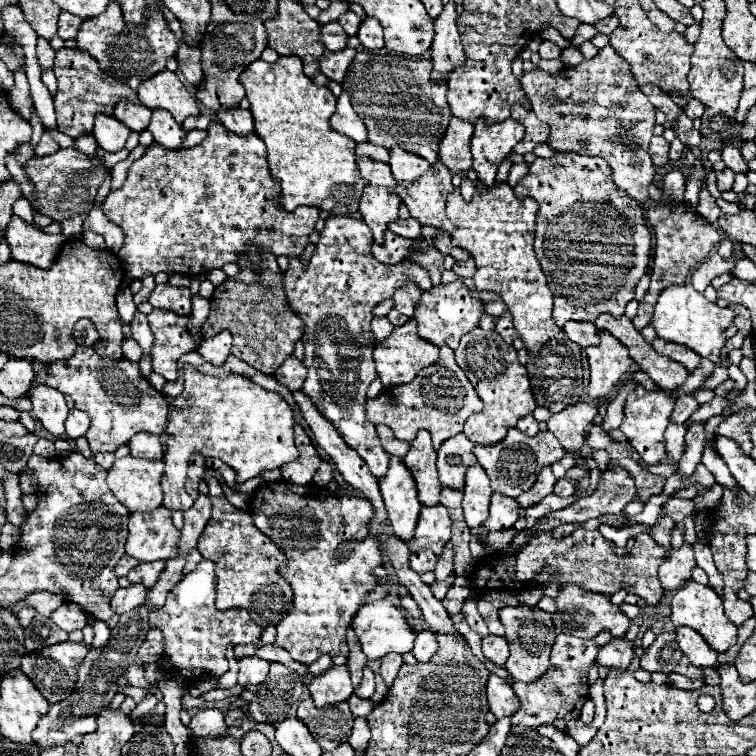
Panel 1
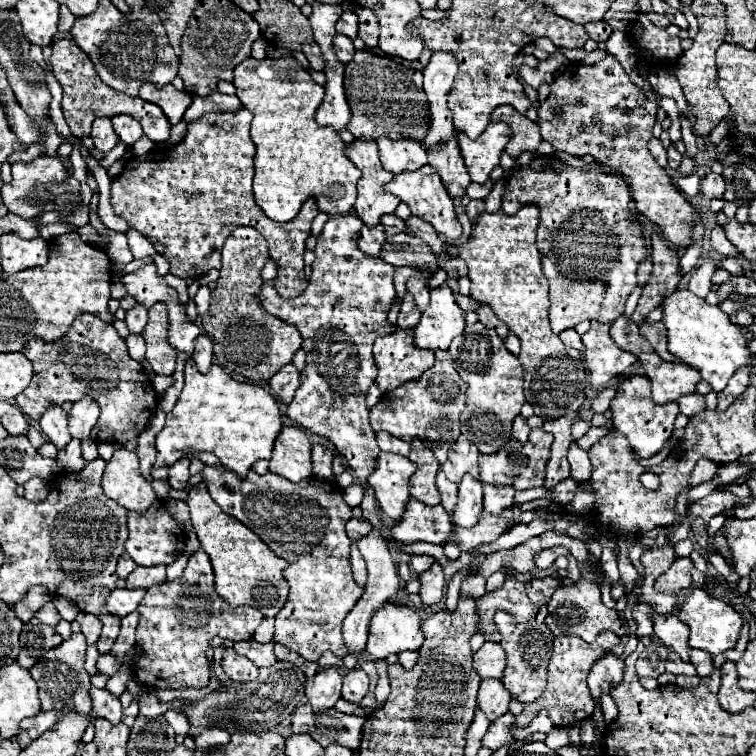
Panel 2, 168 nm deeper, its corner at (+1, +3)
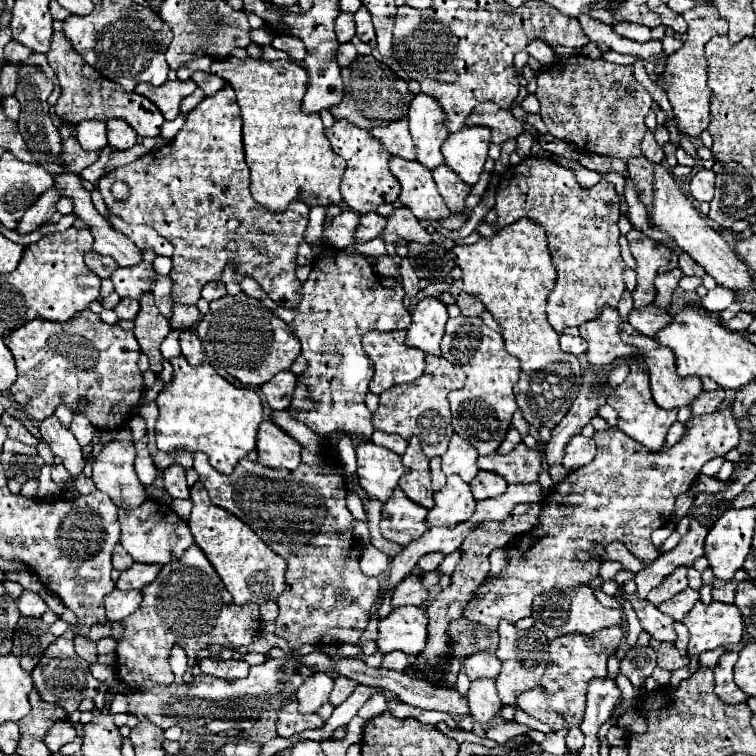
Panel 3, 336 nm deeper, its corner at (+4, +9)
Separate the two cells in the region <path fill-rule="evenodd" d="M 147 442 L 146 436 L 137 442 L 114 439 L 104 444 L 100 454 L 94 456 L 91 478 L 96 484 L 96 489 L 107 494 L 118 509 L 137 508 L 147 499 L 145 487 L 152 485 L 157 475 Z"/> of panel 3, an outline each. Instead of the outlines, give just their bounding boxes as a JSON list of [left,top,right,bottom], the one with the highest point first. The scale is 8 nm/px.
[[134,436,157,487],[91,440,146,510]]

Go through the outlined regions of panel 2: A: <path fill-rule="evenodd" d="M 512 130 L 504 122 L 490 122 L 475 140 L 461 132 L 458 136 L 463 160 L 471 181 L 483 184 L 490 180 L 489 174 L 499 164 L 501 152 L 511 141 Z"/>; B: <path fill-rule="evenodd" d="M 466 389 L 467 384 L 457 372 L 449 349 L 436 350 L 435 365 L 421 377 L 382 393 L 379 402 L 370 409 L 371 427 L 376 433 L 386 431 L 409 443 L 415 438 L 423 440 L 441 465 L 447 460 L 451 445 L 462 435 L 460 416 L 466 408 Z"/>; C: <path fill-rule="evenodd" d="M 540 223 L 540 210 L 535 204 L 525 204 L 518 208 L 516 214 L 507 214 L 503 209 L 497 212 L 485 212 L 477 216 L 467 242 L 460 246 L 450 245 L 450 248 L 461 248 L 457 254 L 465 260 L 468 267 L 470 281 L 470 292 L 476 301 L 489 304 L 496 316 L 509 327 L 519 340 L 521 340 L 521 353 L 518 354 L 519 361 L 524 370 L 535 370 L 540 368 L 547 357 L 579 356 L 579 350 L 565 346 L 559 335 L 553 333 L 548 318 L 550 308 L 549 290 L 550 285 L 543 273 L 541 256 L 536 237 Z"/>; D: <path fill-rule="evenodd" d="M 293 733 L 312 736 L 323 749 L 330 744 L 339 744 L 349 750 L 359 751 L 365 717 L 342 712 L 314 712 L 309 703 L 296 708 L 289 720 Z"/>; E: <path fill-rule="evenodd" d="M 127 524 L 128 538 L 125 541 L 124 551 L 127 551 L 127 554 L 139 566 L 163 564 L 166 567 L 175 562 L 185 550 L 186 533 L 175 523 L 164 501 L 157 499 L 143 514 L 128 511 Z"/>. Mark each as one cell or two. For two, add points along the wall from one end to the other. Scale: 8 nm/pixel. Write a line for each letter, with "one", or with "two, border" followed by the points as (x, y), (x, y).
A: one
B: one
C: one
D: one
E: one

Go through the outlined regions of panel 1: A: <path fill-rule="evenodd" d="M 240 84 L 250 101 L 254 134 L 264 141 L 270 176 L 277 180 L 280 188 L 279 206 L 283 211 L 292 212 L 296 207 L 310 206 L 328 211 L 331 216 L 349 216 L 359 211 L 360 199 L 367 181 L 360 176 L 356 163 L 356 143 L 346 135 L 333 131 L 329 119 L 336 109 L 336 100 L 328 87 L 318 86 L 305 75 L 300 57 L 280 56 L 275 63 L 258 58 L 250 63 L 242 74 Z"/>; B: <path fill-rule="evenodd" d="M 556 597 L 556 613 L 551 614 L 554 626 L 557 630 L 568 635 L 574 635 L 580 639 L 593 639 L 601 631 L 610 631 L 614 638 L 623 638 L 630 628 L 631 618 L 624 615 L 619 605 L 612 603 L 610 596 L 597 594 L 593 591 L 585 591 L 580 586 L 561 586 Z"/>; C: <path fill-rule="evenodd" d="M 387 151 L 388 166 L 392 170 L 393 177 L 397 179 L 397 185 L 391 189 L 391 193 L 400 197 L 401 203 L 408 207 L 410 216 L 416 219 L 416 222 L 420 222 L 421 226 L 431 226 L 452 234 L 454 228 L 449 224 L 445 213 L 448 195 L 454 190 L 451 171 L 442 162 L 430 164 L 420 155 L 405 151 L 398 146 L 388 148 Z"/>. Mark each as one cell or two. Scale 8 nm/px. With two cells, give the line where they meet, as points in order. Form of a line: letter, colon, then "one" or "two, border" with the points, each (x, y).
A: one
B: one
C: two, border (430, 164), (417, 178), (407, 182), (397, 182)

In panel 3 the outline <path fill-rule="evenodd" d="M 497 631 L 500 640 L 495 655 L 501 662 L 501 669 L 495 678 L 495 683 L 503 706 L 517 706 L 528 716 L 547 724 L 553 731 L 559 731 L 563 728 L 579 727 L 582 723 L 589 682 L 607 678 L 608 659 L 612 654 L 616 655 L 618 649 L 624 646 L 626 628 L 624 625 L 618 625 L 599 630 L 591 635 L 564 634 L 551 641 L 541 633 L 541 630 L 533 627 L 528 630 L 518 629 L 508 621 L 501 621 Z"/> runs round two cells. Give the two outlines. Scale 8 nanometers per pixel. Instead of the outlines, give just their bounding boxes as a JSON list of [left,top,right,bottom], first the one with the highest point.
[[495,621,550,706],[516,625,624,731]]

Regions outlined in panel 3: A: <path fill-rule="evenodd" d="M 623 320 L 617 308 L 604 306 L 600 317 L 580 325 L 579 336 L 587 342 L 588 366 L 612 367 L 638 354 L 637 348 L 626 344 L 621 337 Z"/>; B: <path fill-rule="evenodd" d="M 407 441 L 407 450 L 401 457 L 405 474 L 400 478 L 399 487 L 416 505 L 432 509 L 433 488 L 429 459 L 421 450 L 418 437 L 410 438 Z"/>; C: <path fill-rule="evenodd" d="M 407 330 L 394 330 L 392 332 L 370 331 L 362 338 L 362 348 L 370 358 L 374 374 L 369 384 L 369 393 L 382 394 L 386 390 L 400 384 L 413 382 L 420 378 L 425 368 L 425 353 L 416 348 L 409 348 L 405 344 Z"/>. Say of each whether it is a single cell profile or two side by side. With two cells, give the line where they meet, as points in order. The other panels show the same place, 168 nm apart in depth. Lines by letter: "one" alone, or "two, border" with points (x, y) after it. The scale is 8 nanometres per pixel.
A: one
B: one
C: one

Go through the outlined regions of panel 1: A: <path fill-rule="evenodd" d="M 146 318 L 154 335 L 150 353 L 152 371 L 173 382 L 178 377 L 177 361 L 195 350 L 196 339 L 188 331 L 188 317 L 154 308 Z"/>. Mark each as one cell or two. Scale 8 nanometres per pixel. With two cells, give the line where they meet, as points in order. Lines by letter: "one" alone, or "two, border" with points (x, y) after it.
A: one

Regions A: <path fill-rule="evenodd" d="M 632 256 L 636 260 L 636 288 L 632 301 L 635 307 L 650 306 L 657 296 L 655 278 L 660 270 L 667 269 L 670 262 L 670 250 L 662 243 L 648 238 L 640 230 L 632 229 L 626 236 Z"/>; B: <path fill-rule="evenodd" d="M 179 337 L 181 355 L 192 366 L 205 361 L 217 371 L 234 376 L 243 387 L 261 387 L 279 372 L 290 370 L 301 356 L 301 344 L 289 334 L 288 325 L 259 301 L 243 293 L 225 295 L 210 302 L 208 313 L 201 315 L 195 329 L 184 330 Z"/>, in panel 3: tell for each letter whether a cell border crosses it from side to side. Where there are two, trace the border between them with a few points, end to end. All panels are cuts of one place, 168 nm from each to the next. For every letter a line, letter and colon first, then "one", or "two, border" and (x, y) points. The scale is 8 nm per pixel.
A: one
B: two, border (194, 330), (199, 340), (204, 360)

